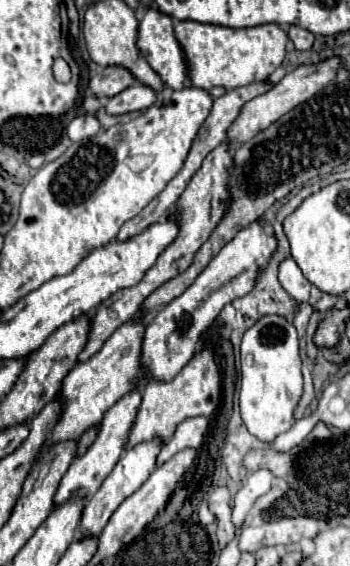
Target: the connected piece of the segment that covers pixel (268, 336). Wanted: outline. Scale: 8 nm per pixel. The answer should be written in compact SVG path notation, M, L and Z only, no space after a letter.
M261 316L241 340L239 408L247 430L263 442L273 442L295 422L293 410L301 398L301 356L295 326L285 316Z

